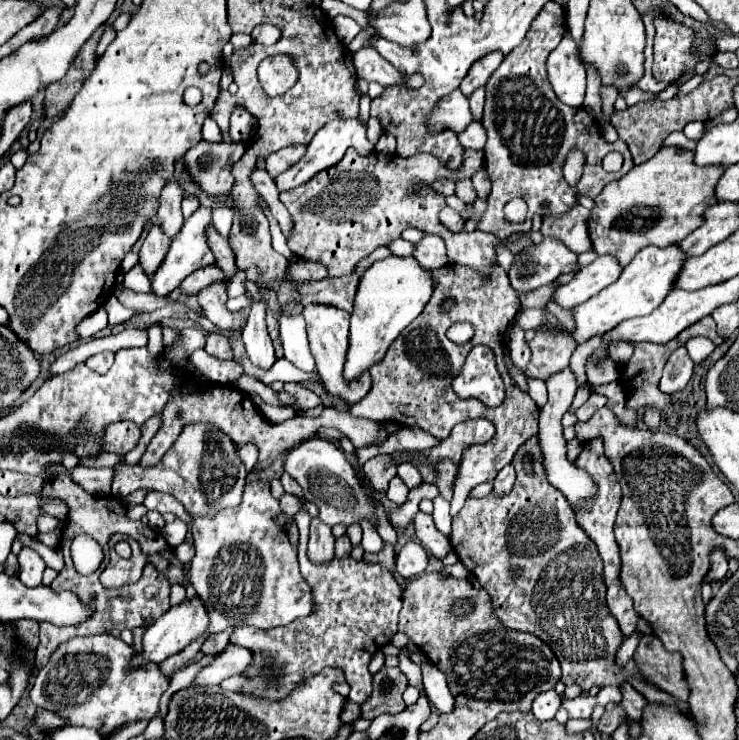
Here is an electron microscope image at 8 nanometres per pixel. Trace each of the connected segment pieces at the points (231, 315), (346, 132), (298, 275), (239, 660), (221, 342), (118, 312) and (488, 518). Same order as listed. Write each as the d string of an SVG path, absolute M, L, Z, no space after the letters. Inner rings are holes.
M218 282L216 286L208 286L208 290L200 290L198 302L206 314L206 318L220 330L236 330L244 314L242 312L228 312L224 302L226 302L226 284Z
M356 116L356 118L350 118L350 120L344 120L344 118L342 118L342 120L332 120L332 122L328 122L328 124L314 136L314 140L308 144L308 150L306 150L304 158L302 158L300 162L296 162L290 170L286 170L286 172L282 172L280 176L276 176L278 190L292 190L292 188L296 188L296 186L308 182L308 180L310 180L314 174L318 174L320 170L326 170L326 168L338 164L338 162L342 160L344 152L346 152L350 146L356 148L356 152L362 154L362 156L366 156L366 154L370 154L370 152L374 150L374 146L370 144L370 140L366 140L366 122L362 122L358 116Z
M298 260L296 264L290 264L288 266L286 274L294 282L303 283L311 280L324 279L328 276L328 271L322 264Z
M232 646L232 650L228 648L222 656L216 658L214 664L206 666L194 680L194 686L214 686L220 684L222 680L234 676L234 674L242 674L246 670L246 666L252 664L252 654L246 646Z
M206 332L206 346L204 350L218 358L218 360L226 360L226 358L232 358L234 352L232 352L232 346L230 346L230 338L220 334L220 332Z
M108 300L108 302L104 304L104 308L106 308L106 312L108 312L108 324L124 322L124 320L128 320L130 316L134 316L134 314L136 314L134 310L124 308L118 300Z
M534 436L514 454L514 490L504 498L488 494L478 500L466 500L464 508L452 518L452 550L478 578L480 586L490 592L496 614L504 626L532 632L554 650L562 664L560 680L566 686L578 684L582 690L590 690L594 684L618 686L630 682L648 702L676 704L688 710L686 702L678 702L670 694L644 682L634 662L628 662L626 668L614 664L616 648L622 644L624 636L606 606L602 558L594 542L576 524L564 494L544 478L544 468L540 470L540 464L544 464L544 456ZM526 452L534 456L534 478L528 478L520 464ZM512 566L522 568L522 574L510 576Z

